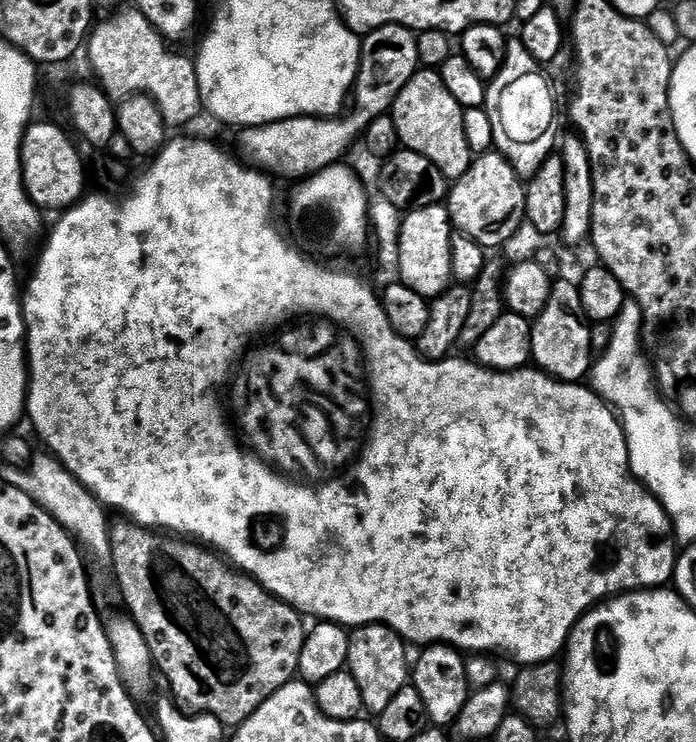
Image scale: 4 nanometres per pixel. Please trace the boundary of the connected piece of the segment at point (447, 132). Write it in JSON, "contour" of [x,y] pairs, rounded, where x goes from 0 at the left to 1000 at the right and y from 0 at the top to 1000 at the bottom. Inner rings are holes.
{"contour":[[[626,94],[599,96],[598,102],[589,105],[589,111],[578,121],[578,127],[572,127],[562,143],[560,155],[570,175],[573,193],[585,204],[618,213],[618,218],[624,218],[629,229],[642,233],[655,221],[649,210],[661,210],[661,226],[647,232],[648,241],[658,244],[667,239],[667,233],[678,228],[681,206],[667,174],[670,147],[654,135],[648,117],[638,115],[632,100]]]}

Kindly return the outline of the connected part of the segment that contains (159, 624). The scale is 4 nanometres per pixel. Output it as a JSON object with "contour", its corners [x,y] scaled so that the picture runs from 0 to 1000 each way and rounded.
{"contour":[[[194,704],[177,705],[162,705],[158,712],[161,765],[167,770],[168,784],[172,786],[172,798],[178,802],[180,811],[184,813],[185,821],[182,819],[182,823],[204,849],[204,854],[218,877],[218,887],[228,910],[234,915],[236,911],[241,915],[241,922],[247,926],[246,937],[260,950],[269,951],[267,949],[272,949],[276,954],[270,954],[280,957],[283,961],[299,961],[310,965],[323,978],[352,976],[389,938],[399,930],[405,930],[405,925],[411,925],[427,915],[440,858],[440,845],[437,846],[435,841],[438,837],[434,834],[432,826],[427,825],[424,819],[418,819],[415,814],[407,814],[405,810],[389,803],[376,787],[362,780],[361,776],[341,768],[320,748],[312,747],[292,732],[277,730],[270,725],[249,725],[234,716],[208,712]]]}

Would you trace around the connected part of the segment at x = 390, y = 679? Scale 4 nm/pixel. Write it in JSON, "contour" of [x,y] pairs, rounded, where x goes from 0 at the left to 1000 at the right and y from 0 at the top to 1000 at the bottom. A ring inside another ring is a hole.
{"contour":[[[524,841],[507,850],[501,860],[499,904],[514,919],[520,930],[524,956],[543,962],[566,946],[566,938],[589,922],[589,892],[583,864],[565,846],[552,841]],[[582,873],[582,875],[580,875]]]}

